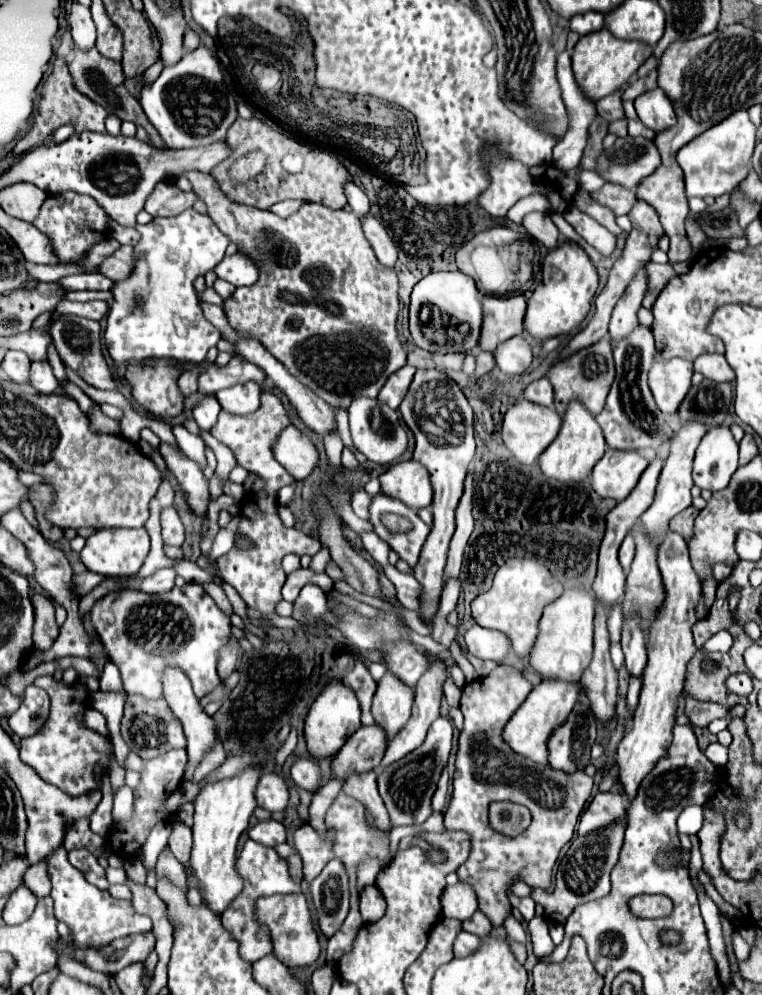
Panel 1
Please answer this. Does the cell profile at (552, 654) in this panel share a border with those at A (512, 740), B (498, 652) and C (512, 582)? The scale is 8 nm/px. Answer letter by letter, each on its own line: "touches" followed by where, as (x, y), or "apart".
A: touches (561, 679)
B: apart
C: touches (538, 623)

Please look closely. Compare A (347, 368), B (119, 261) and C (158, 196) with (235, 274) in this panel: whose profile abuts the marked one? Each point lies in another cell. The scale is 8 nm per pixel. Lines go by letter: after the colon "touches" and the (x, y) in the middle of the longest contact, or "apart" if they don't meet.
A: touches (255, 263)
B: apart
C: apart

